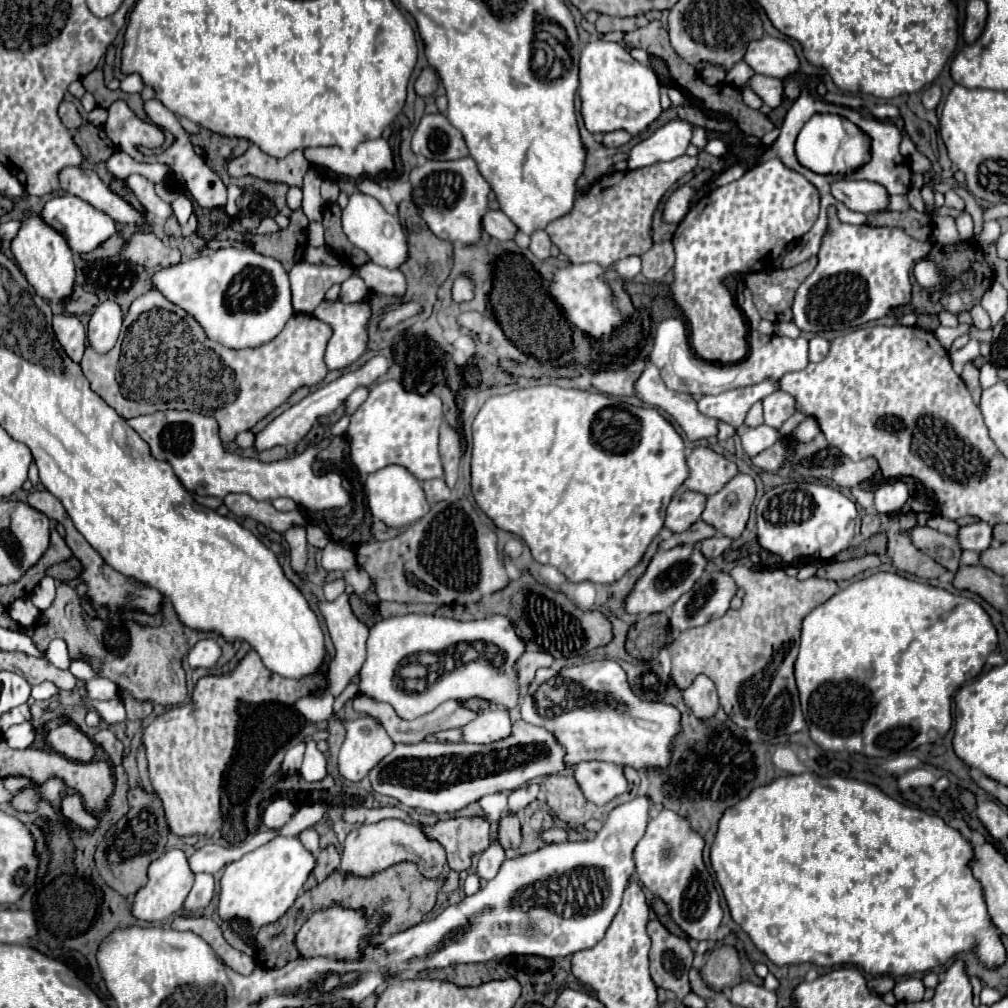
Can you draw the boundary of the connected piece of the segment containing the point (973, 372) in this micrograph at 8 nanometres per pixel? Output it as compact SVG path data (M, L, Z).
M966 362L966 364L964 364L964 370L962 370L962 380L964 380L966 388L970 390L970 394L972 394L974 402L978 402L982 388L980 388L980 382L978 382L978 368L976 368L972 362Z

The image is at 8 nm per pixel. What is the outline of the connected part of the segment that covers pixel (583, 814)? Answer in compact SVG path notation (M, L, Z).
M546 776L540 782L540 790L546 794L550 810L562 822L584 824L596 810L596 806L586 802L582 792L578 790L578 784L570 776Z

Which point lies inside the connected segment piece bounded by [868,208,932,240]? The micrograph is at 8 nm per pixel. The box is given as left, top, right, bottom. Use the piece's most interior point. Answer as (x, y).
(919, 226)

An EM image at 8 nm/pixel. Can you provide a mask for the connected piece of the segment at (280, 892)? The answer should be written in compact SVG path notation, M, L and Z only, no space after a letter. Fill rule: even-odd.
M278 836L272 842L256 848L254 852L244 854L240 860L226 864L220 878L220 920L240 918L246 920L252 926L252 930L276 922L294 904L296 894L302 890L314 866L316 856L310 854L296 836Z

